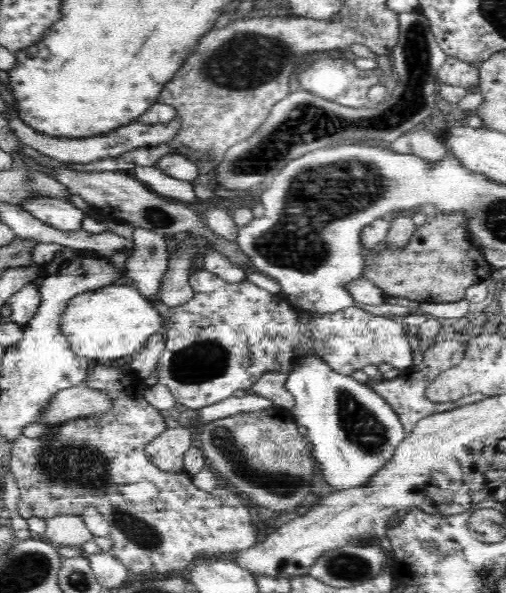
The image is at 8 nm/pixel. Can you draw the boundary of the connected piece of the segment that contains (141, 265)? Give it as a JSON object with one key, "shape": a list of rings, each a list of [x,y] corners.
{"shape":[[[135,227],[132,238],[135,250],[125,264],[126,275],[133,287],[145,298],[153,300],[160,295],[162,280],[170,257],[161,234]]]}

